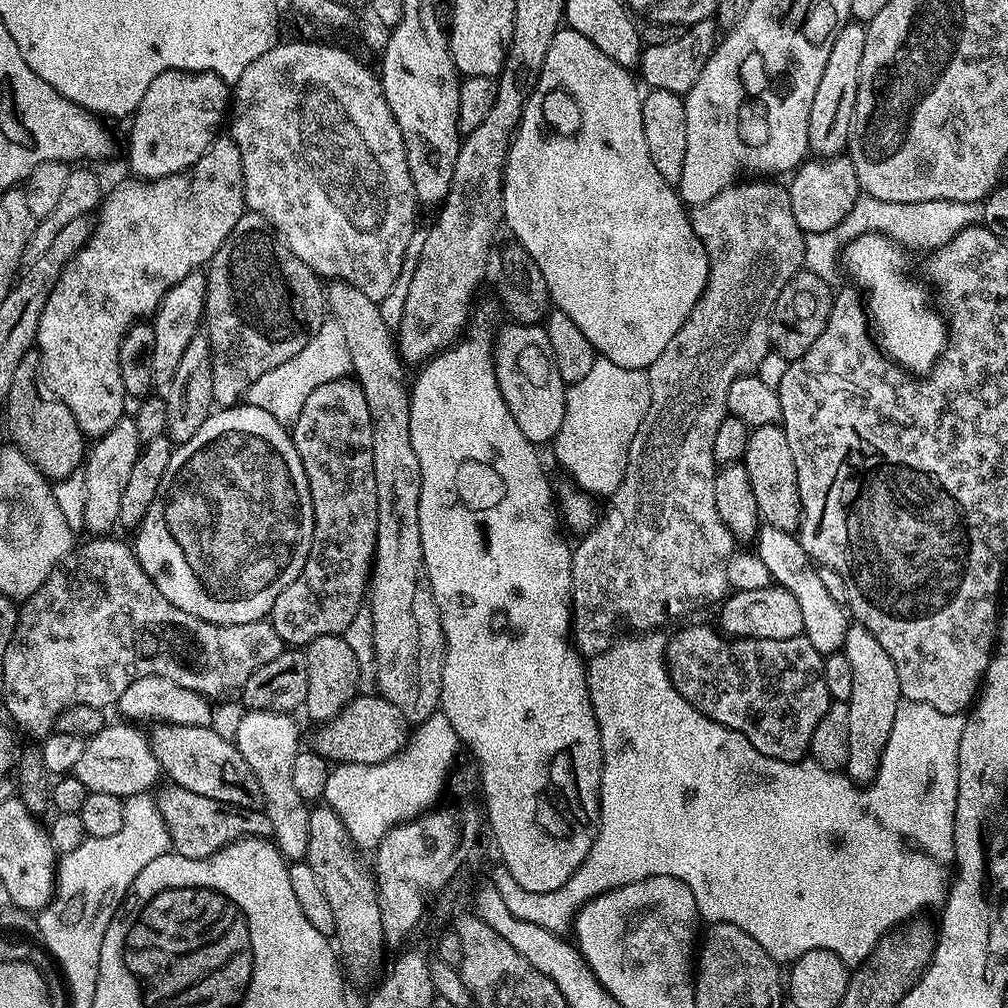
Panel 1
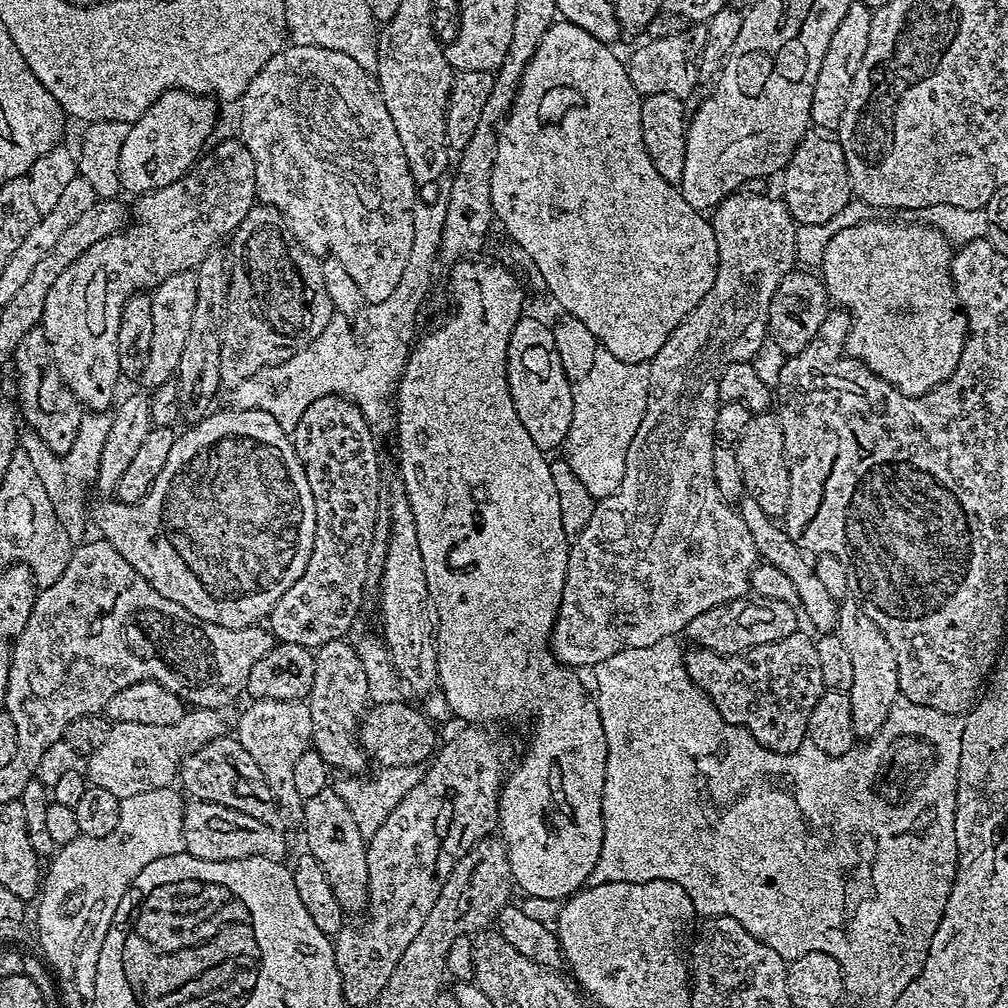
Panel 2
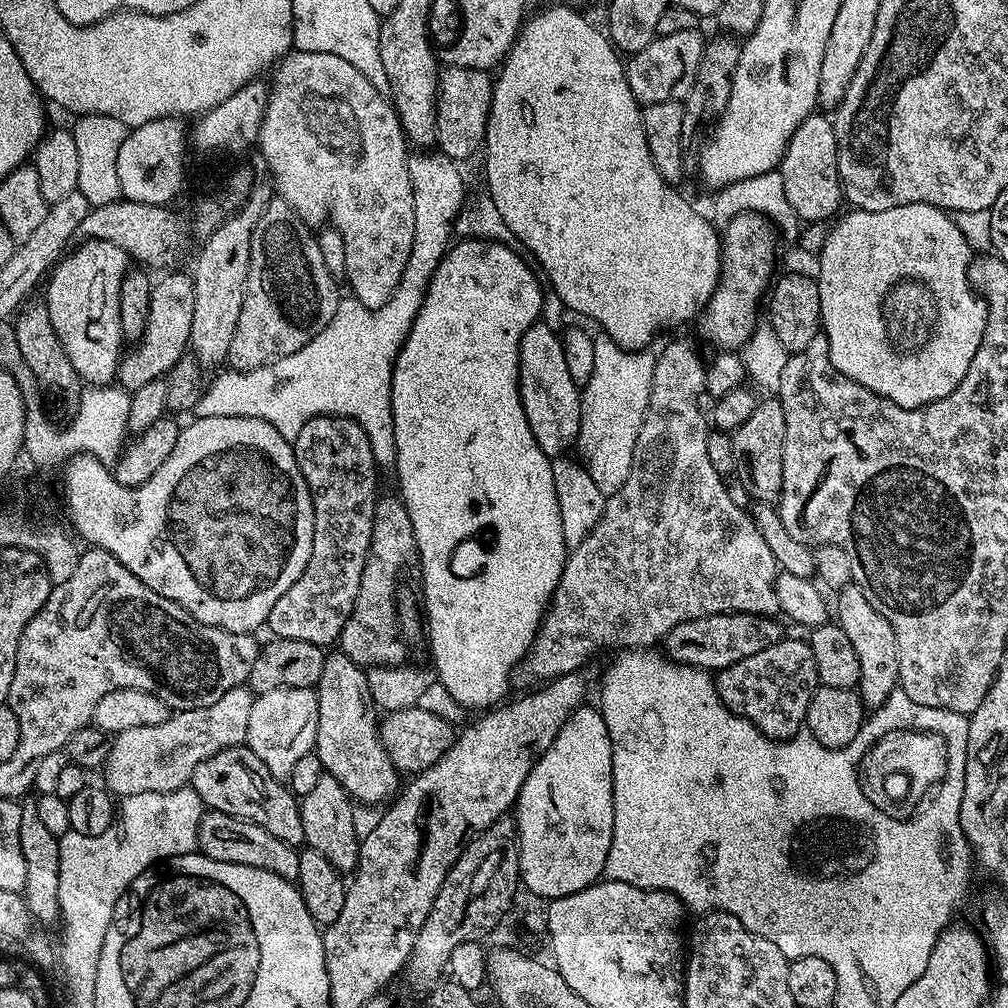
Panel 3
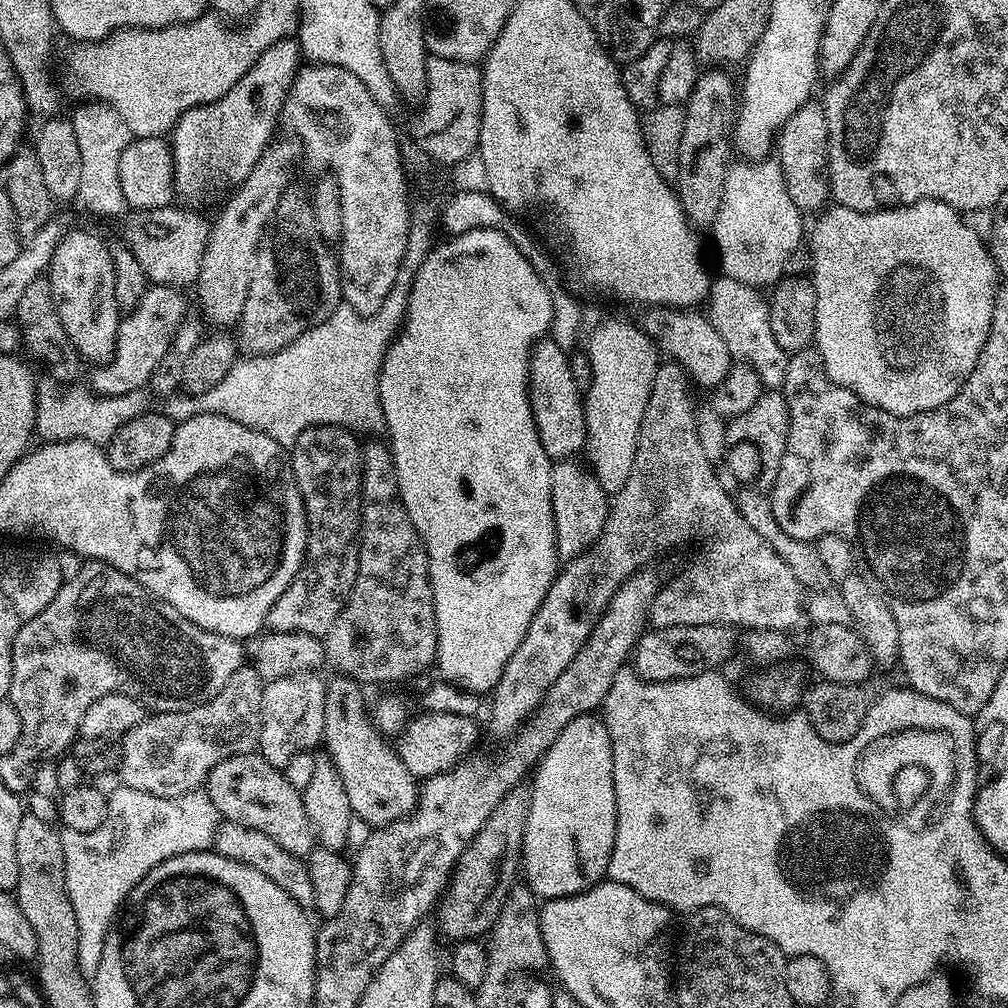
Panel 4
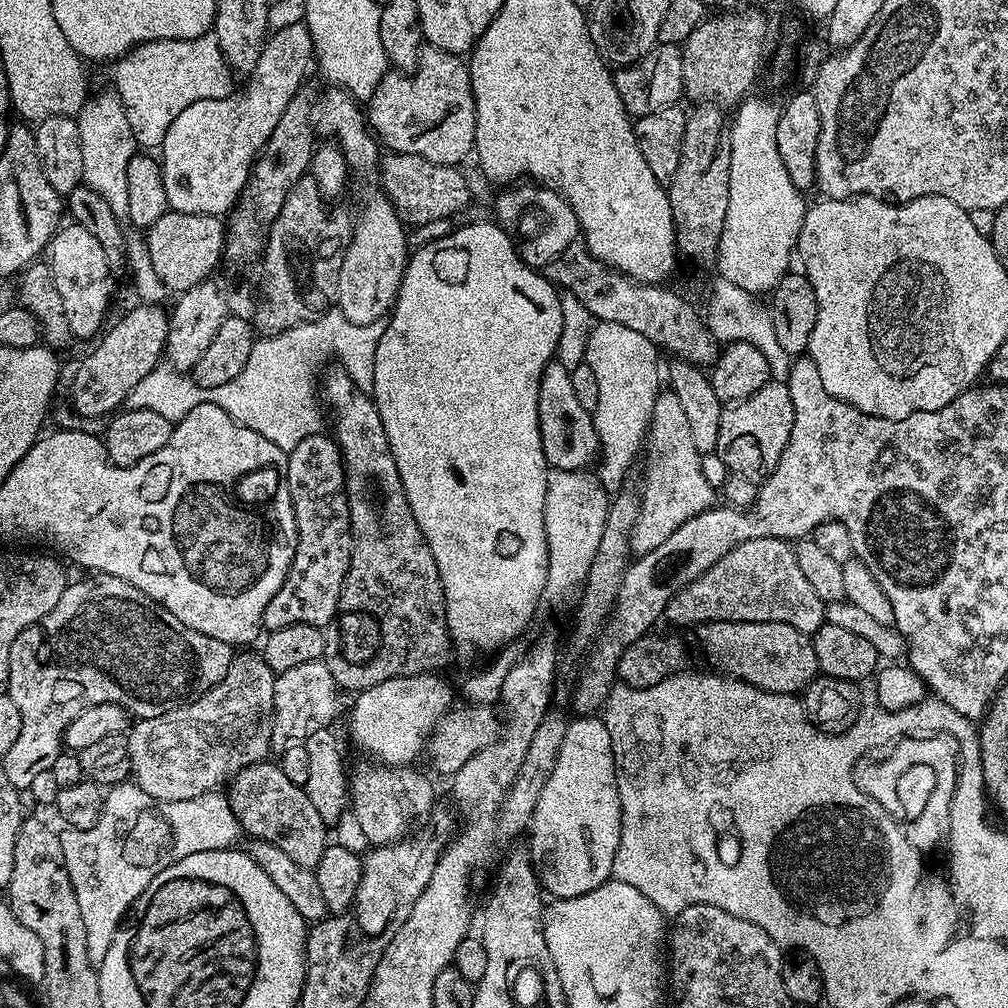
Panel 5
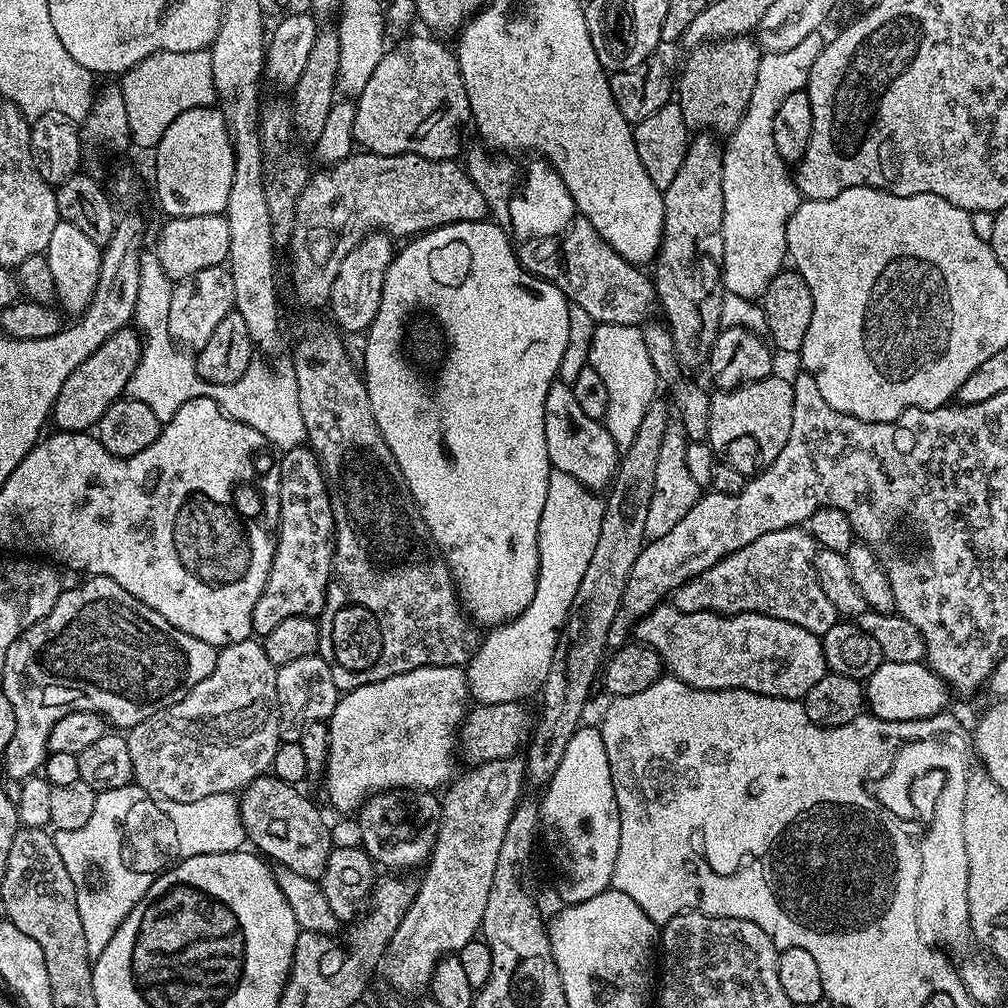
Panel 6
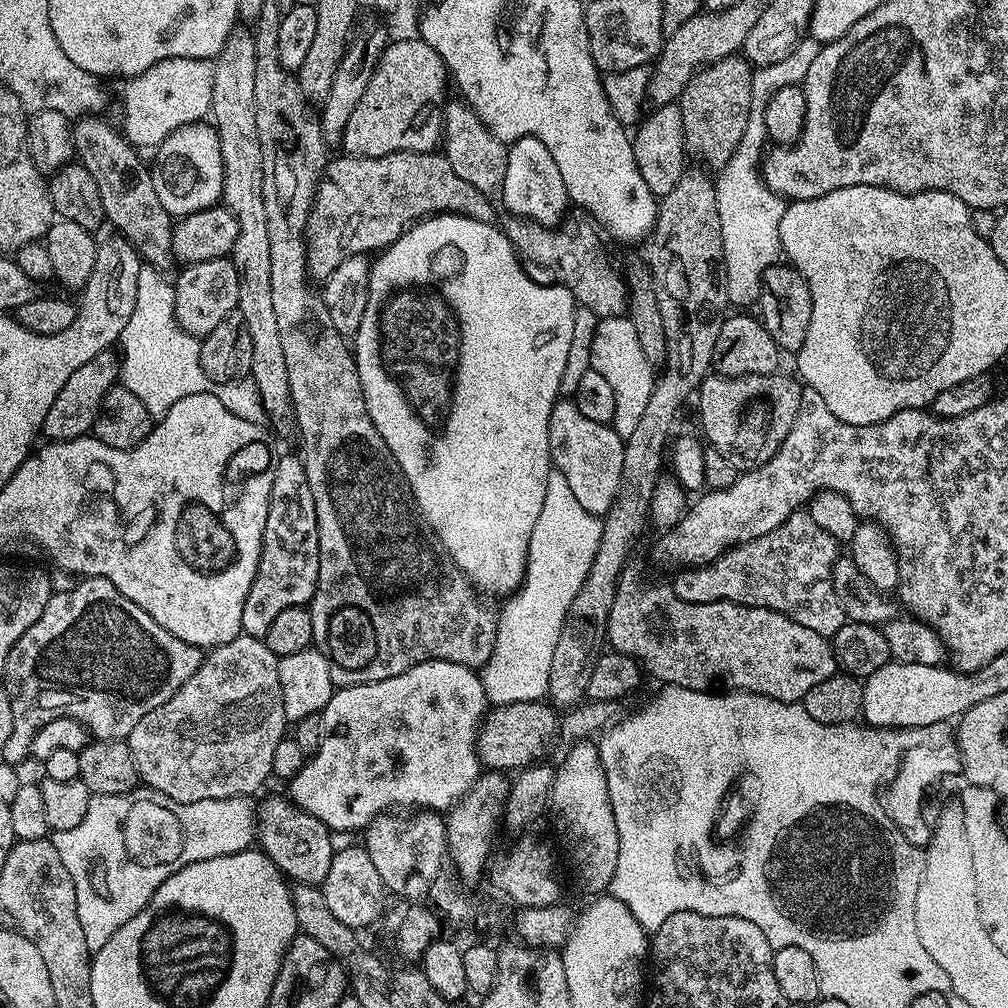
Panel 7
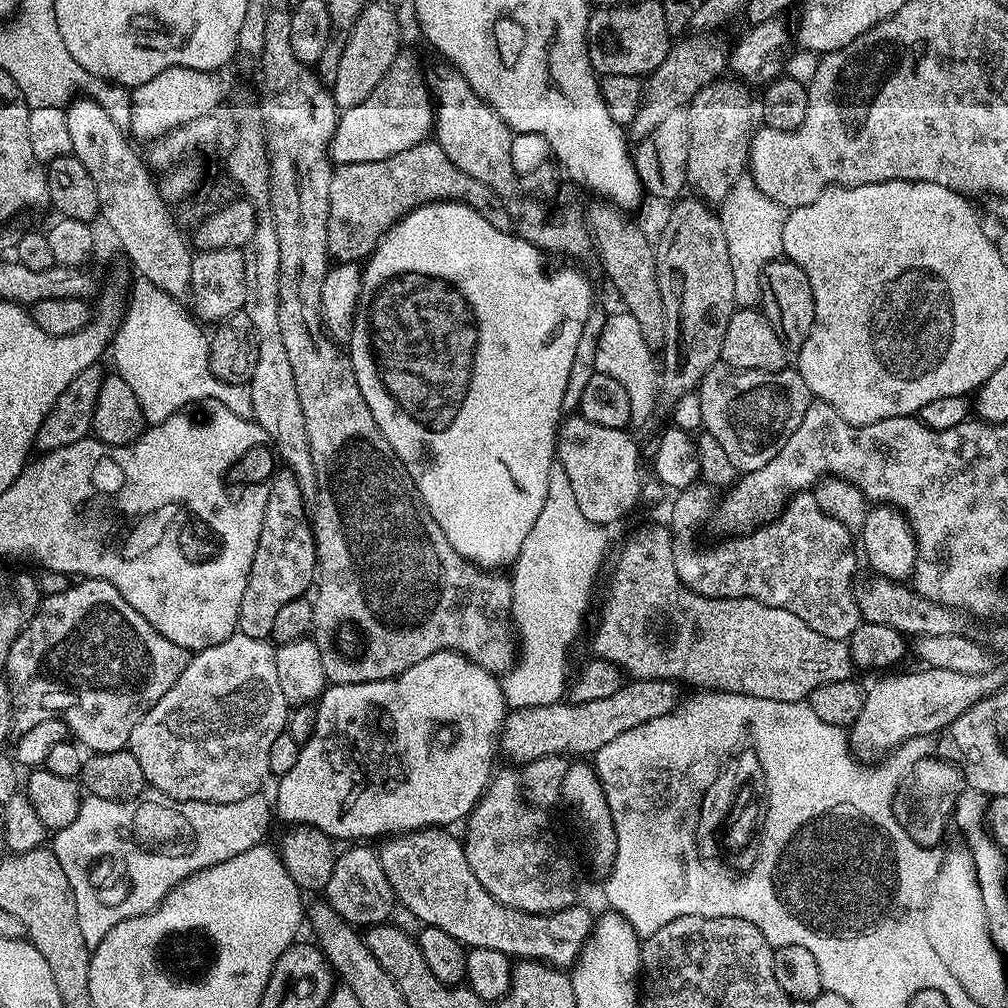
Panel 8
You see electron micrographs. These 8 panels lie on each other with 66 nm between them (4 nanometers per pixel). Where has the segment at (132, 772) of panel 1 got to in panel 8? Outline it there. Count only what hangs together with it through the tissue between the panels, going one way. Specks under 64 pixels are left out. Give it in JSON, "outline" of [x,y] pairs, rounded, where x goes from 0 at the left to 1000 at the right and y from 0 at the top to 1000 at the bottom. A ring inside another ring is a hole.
{"outline":[[[235,629],[216,641],[197,644],[188,654],[173,681],[133,720],[126,741],[137,752],[144,775],[152,778],[160,791],[168,790],[171,796],[236,796],[255,789],[262,773],[267,773],[268,739],[272,732],[283,729],[287,705],[286,693],[276,681],[274,643],[266,635]]]}

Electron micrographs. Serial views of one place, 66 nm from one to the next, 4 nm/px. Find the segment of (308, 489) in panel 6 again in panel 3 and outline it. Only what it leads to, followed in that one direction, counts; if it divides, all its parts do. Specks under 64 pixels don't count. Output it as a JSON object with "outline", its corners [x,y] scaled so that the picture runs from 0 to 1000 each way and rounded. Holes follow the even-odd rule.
{"outline":[[[313,413],[300,423],[292,438],[292,447],[300,474],[310,488],[312,538],[304,565],[272,597],[264,623],[279,635],[332,640],[351,605],[359,581],[359,565],[365,557],[375,495],[375,461],[365,432],[346,413]]]}

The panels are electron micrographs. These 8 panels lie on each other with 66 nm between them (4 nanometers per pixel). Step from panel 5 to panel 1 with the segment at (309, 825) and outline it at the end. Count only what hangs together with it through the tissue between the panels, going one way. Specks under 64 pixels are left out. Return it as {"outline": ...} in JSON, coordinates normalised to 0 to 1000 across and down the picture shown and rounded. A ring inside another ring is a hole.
{"outline":[[[155,718],[149,726],[152,742],[155,743],[159,753],[161,766],[164,771],[168,770],[170,777],[176,782],[188,784],[188,788],[200,788],[200,792],[212,792],[212,796],[221,798],[231,798],[237,802],[257,802],[262,801],[262,788],[260,780],[256,778],[256,772],[252,764],[244,758],[244,752],[234,742],[229,733],[217,730],[213,726],[213,721],[203,720],[177,720],[176,718]]]}

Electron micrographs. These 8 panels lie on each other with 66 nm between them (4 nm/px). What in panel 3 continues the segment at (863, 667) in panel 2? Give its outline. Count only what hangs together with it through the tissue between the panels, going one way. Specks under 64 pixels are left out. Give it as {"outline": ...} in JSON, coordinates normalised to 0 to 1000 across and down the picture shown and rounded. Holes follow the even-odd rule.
{"outline":[[[843,578],[838,583],[828,588],[827,611],[835,625],[839,625],[839,633],[847,640],[847,646],[851,649],[851,665],[853,666],[853,677],[851,686],[853,694],[857,697],[858,703],[868,704],[877,699],[879,692],[890,686],[893,670],[891,661],[891,637],[887,633],[887,621],[863,601],[863,593],[850,579]]]}

